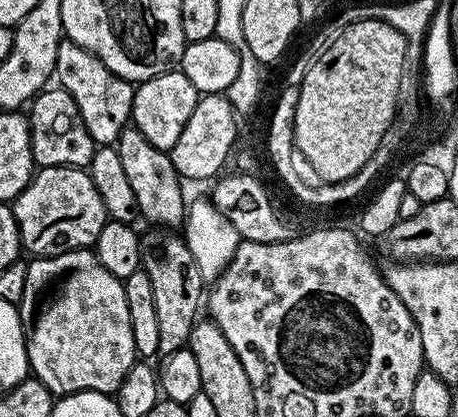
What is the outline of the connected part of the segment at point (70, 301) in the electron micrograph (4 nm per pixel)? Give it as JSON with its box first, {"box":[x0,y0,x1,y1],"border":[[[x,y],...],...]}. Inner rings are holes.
{"box":[17,248,137,397],"border":[[[91,248],[69,250],[56,256],[32,259],[25,274],[25,294],[17,305],[27,341],[27,362],[34,379],[40,380],[56,397],[73,392],[119,391],[125,374],[137,363],[133,326],[129,322],[129,302],[125,302],[123,280],[114,276]]]}

